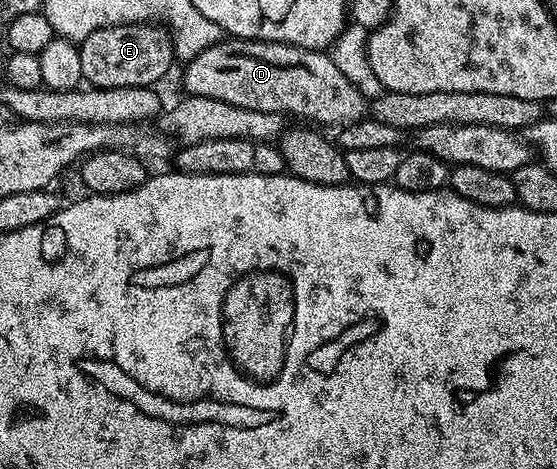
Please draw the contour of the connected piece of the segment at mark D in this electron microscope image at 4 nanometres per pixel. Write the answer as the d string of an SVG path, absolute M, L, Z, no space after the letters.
M226 38L203 49L185 67L185 91L190 95L209 97L215 101L227 101L227 105L239 105L239 109L259 109L259 113L279 113L286 117L298 115L298 120L313 125L326 123L330 129L338 125L350 127L367 115L367 98L343 75L342 70L325 51L312 51L290 43L264 43L258 39Z

